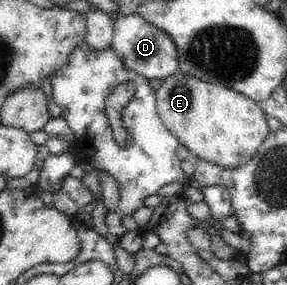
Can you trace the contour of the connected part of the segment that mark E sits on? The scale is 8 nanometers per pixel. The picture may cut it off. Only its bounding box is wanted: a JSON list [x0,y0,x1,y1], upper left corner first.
[155,71,269,167]

